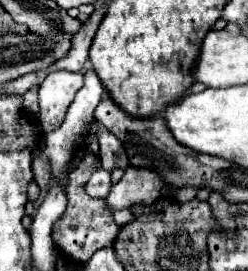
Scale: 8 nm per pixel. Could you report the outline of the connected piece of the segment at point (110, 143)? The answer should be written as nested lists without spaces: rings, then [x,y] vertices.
[[[95,122],[95,128],[97,128],[101,166],[109,172],[113,172],[115,168],[125,170],[129,166],[129,162],[127,162],[127,154],[123,150],[123,144],[111,132],[107,132],[99,122]]]

